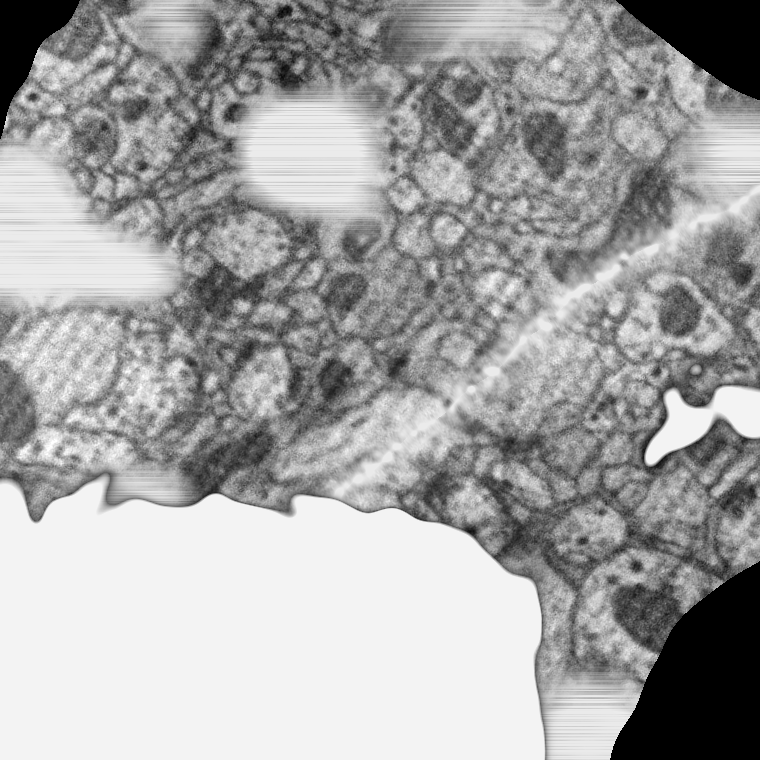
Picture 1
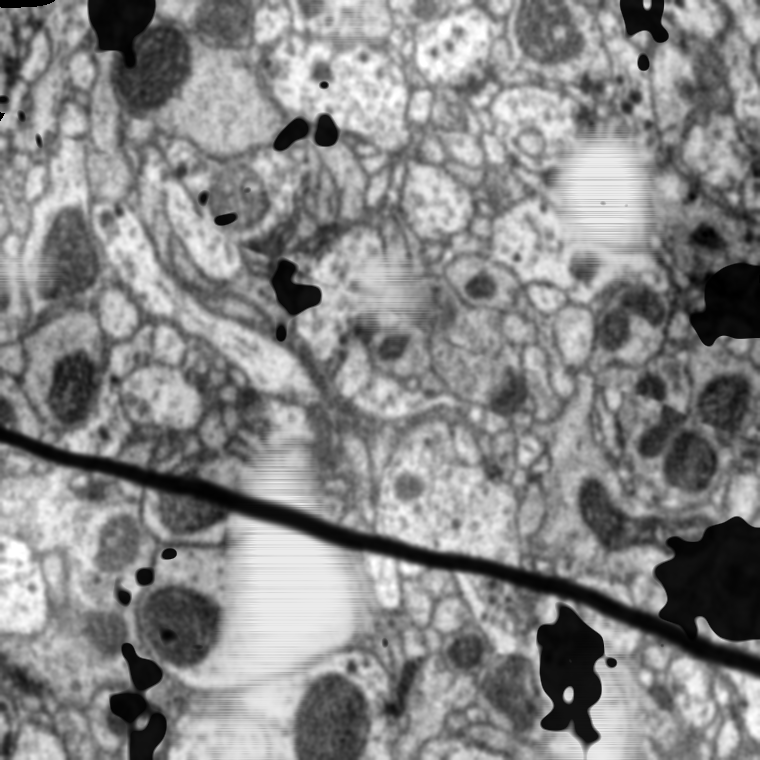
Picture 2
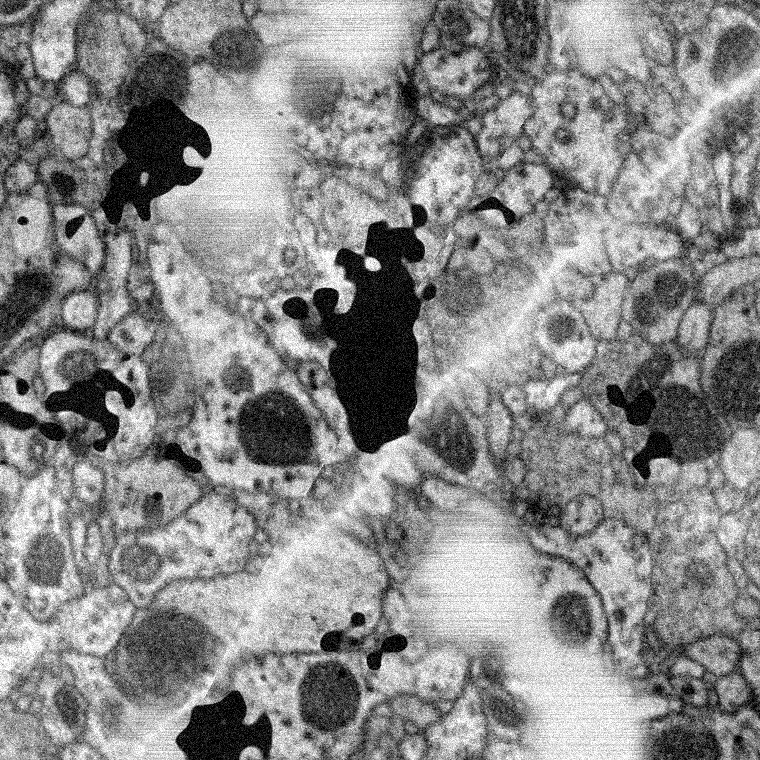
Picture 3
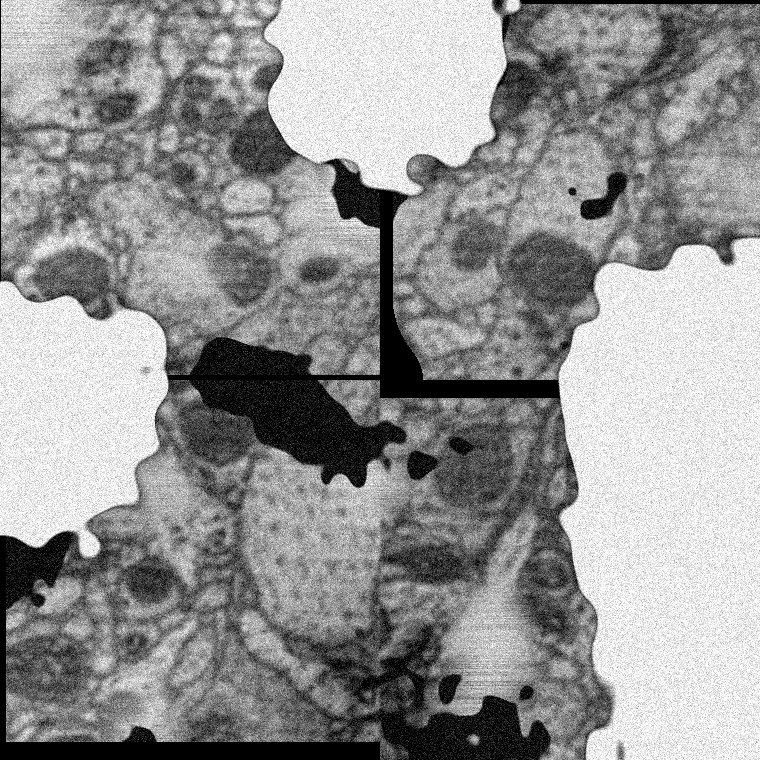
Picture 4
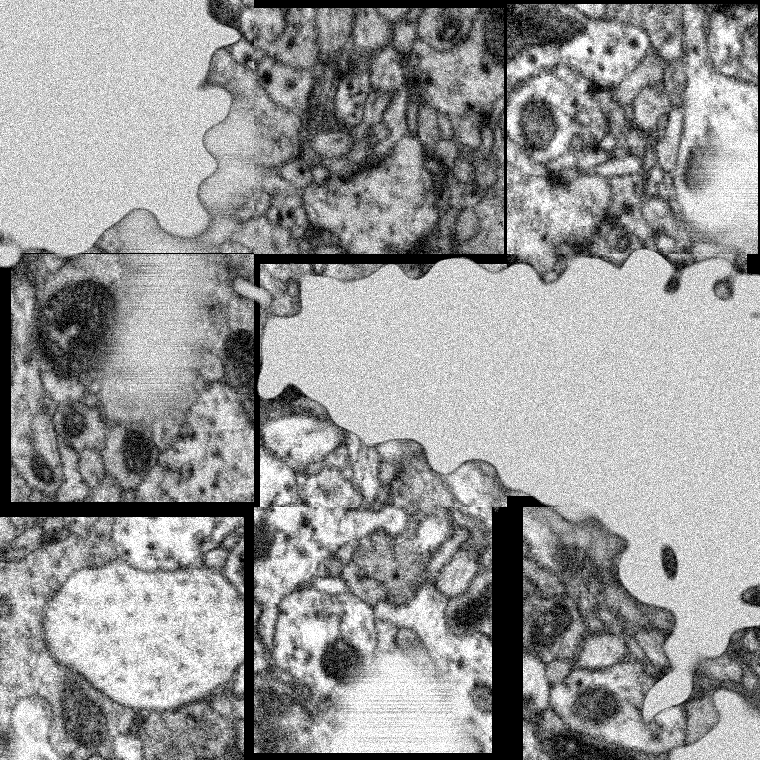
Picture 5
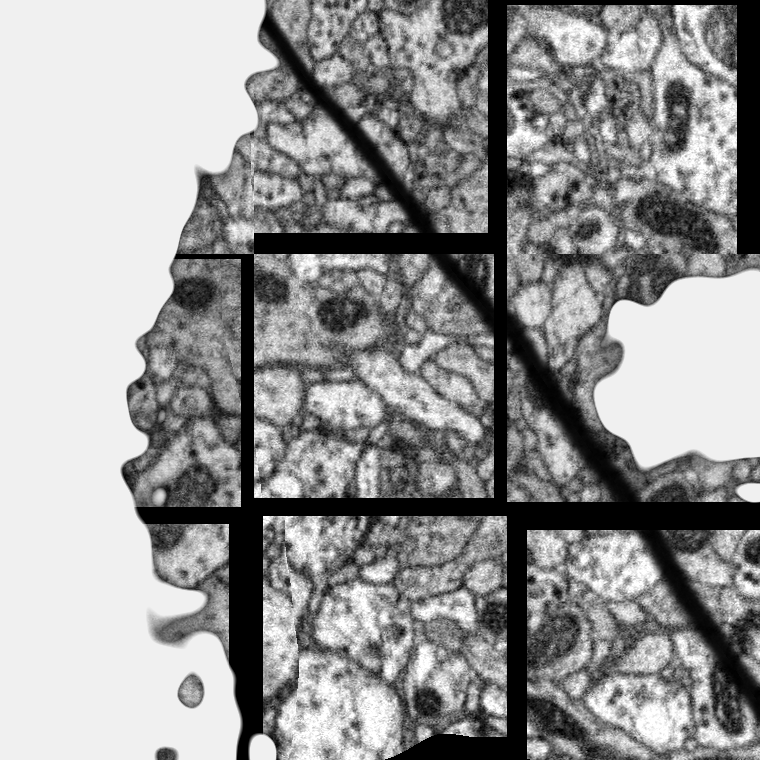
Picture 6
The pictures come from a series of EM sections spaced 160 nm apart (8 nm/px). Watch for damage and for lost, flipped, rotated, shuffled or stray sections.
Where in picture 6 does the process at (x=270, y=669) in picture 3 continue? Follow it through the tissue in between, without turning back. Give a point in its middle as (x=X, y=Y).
(x=340, y=730)

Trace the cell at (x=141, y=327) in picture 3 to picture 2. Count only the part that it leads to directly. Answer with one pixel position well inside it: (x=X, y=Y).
(x=170, y=347)

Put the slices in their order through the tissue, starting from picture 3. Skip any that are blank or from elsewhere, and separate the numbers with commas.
3, 2, 1, 6, 5, 4

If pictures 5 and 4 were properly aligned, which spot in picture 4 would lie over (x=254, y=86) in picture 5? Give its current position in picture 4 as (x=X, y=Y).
(x=523, y=180)

